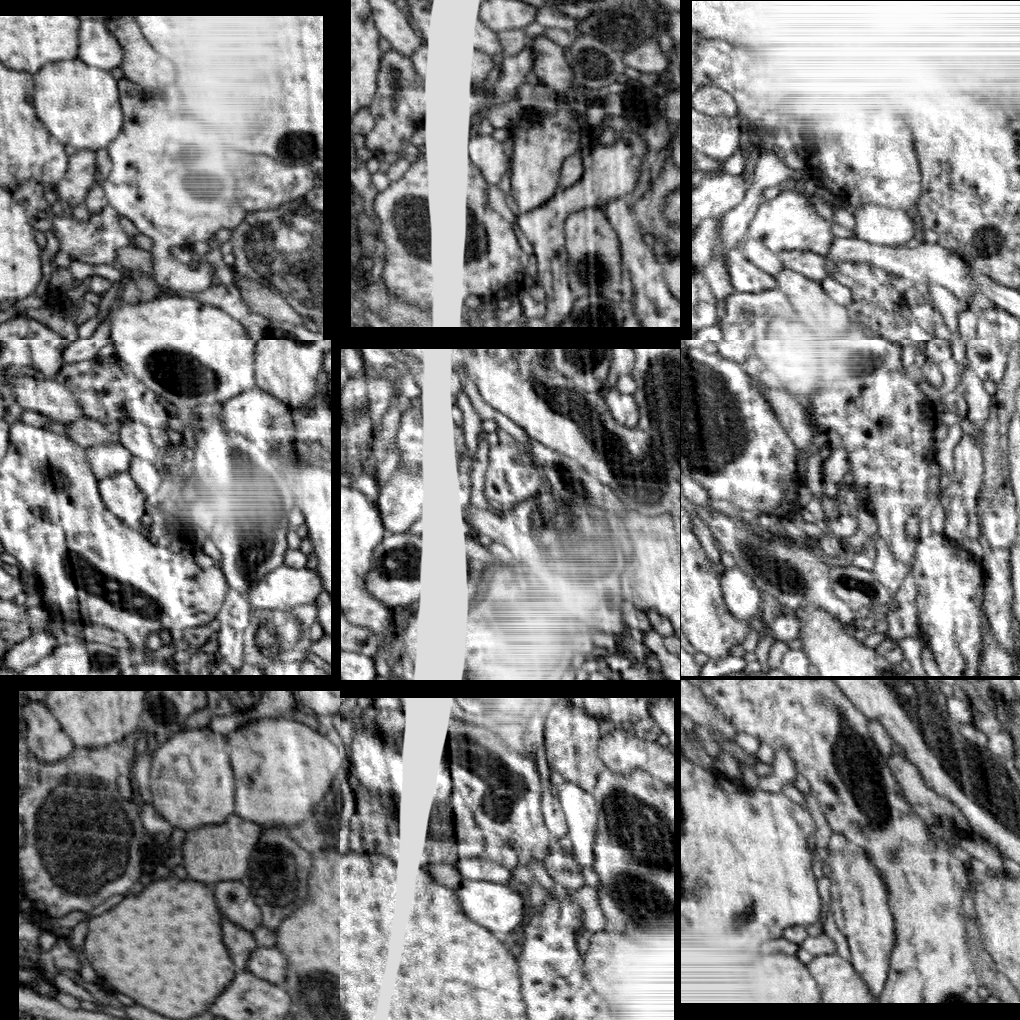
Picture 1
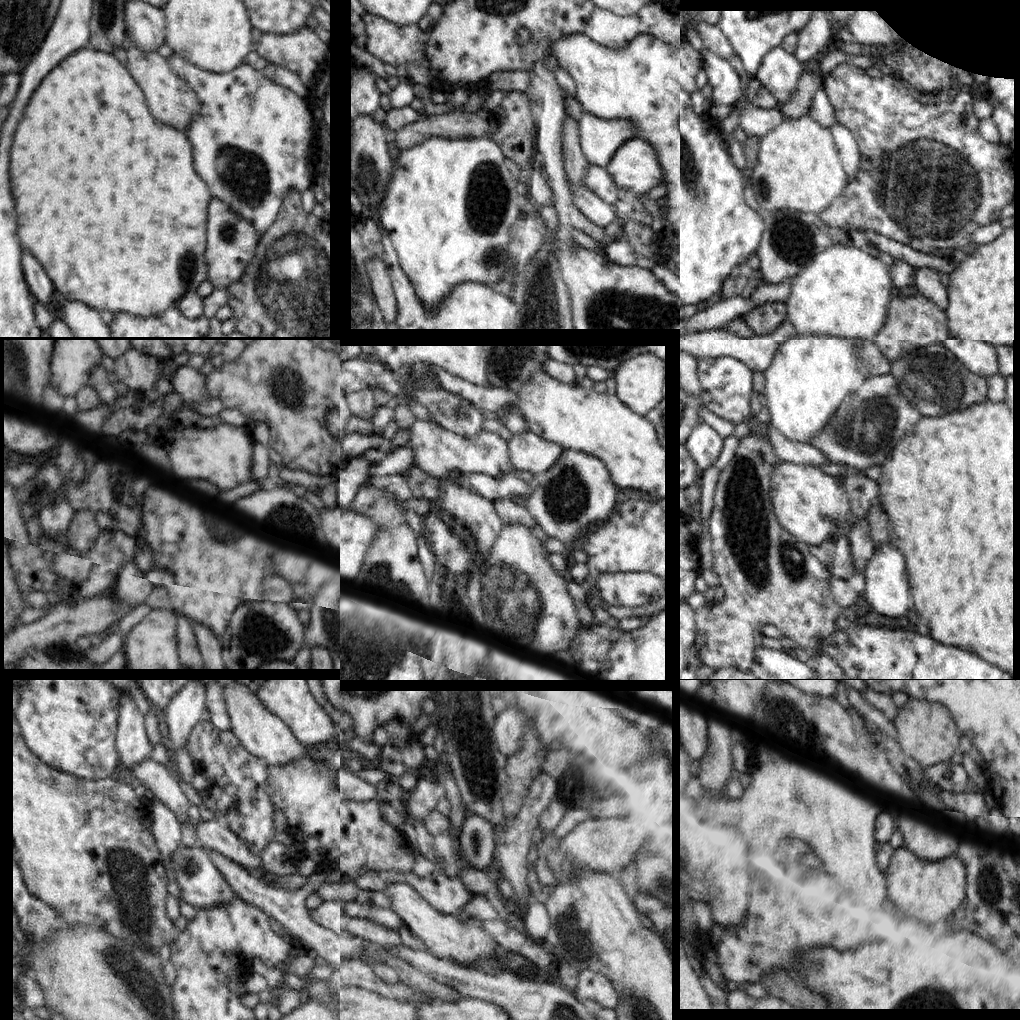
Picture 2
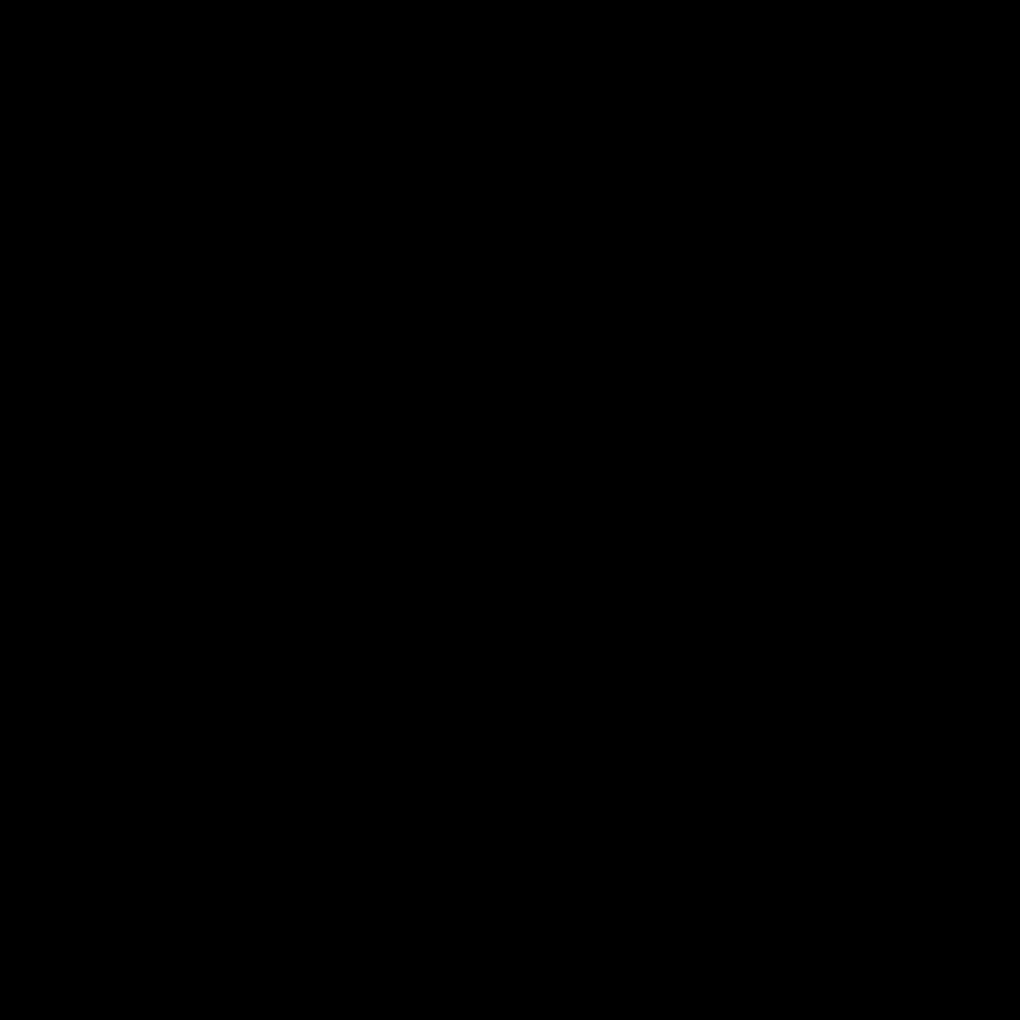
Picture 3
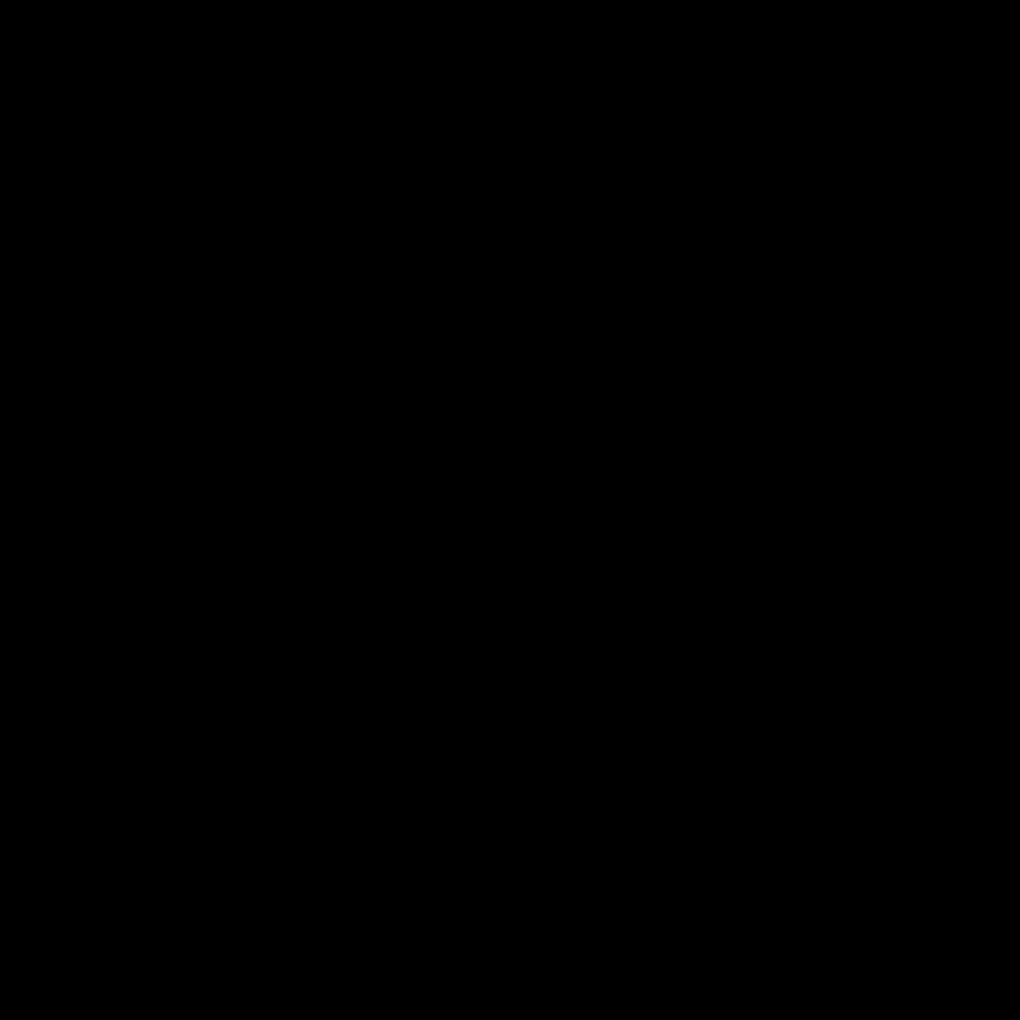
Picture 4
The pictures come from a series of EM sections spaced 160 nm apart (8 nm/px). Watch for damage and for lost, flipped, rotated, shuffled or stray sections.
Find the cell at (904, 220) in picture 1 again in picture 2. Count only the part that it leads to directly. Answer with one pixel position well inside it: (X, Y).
(133, 747)

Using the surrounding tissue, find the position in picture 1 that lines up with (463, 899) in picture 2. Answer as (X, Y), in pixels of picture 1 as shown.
(905, 584)

